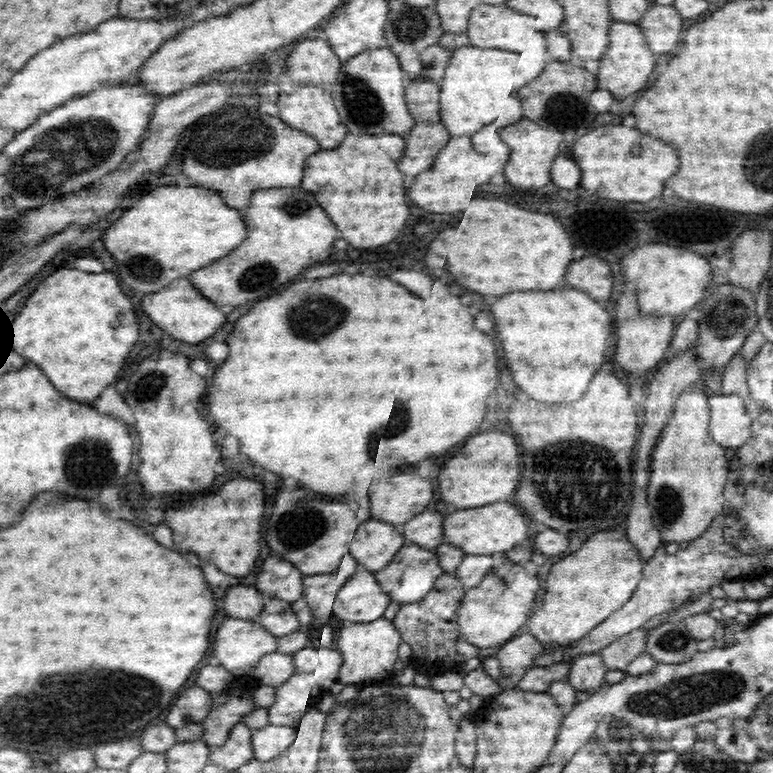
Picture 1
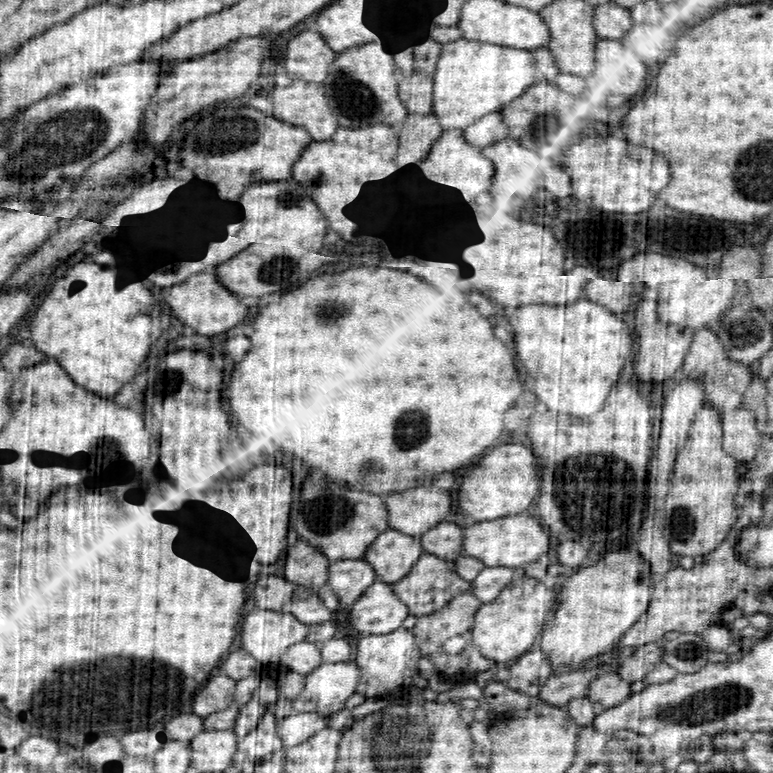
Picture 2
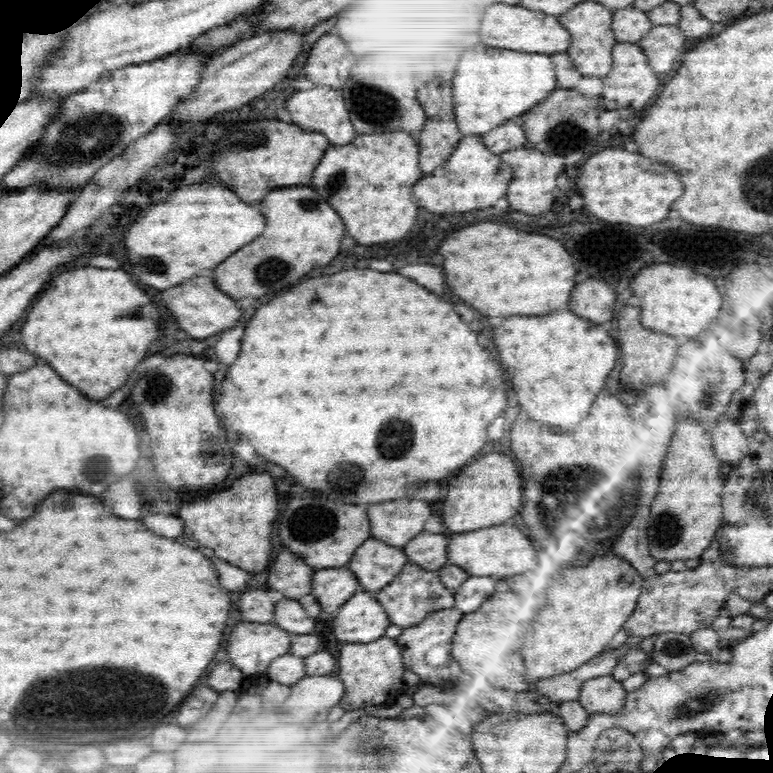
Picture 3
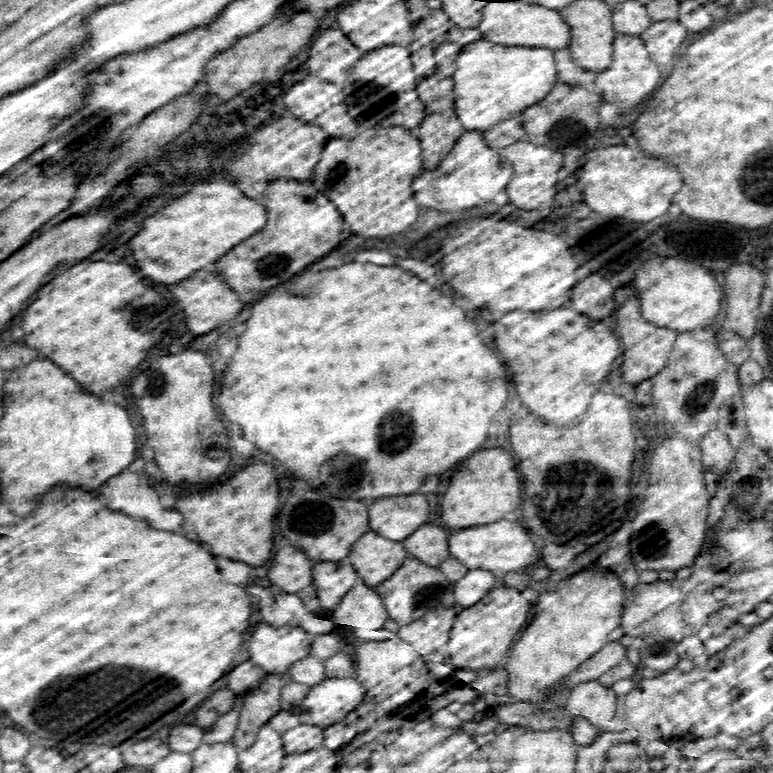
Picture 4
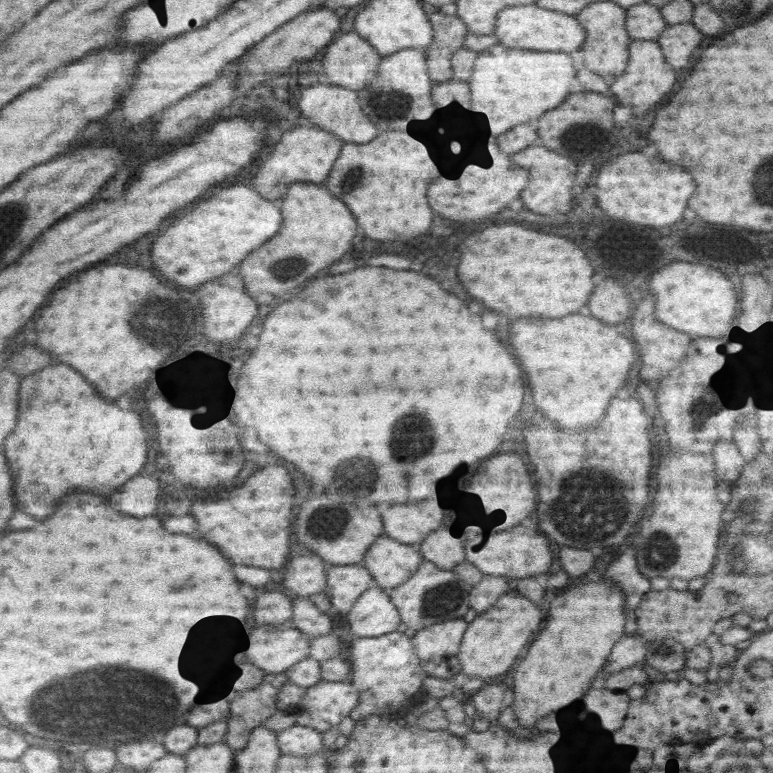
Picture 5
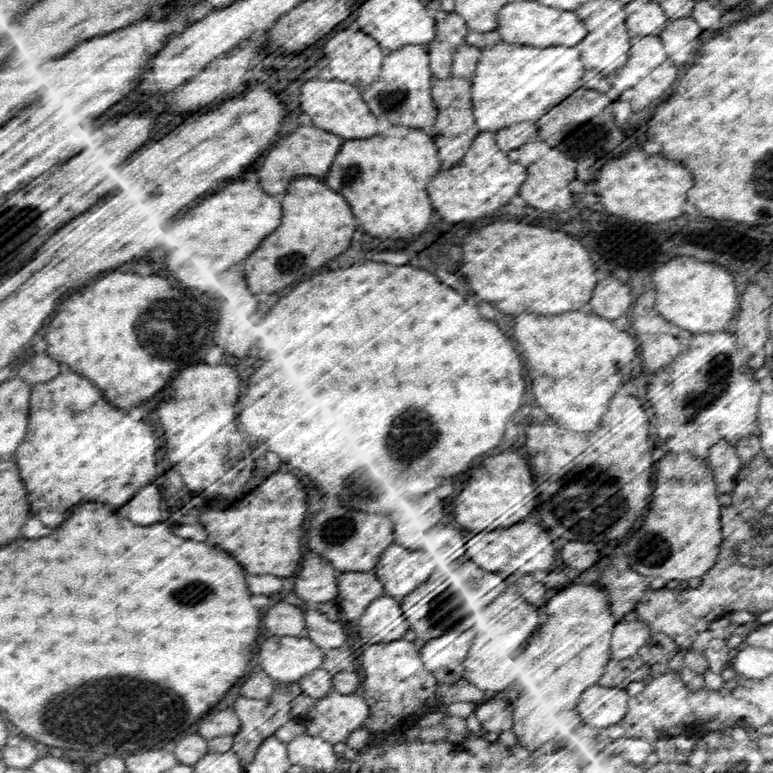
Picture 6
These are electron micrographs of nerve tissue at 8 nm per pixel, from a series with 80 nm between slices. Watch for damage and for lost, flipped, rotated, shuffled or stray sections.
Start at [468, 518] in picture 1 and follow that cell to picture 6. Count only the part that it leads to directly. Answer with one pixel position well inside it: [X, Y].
[523, 548]

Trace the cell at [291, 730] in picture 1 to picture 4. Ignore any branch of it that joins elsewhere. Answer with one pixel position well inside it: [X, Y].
[306, 737]

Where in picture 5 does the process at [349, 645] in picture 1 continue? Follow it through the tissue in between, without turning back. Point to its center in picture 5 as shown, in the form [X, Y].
[387, 672]

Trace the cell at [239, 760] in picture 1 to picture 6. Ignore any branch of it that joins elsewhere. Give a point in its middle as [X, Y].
[268, 771]

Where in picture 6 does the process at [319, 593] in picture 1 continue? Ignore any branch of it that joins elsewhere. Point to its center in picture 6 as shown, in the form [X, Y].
[356, 590]

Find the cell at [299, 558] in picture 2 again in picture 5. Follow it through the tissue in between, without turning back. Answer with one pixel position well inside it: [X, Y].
[307, 575]

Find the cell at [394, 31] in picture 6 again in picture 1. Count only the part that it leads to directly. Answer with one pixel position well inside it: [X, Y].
[359, 27]

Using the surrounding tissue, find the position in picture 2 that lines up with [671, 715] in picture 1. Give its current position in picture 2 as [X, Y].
[685, 724]

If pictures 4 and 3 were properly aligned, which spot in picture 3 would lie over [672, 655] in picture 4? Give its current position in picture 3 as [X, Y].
[685, 652]

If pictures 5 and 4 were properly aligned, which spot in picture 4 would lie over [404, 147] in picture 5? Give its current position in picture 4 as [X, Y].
[395, 145]

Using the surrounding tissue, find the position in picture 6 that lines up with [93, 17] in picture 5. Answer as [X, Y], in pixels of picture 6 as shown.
[88, 10]

